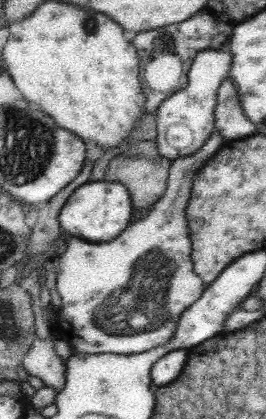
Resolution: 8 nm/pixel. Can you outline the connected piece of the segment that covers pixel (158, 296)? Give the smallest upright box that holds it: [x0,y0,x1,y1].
[49,131,226,356]

